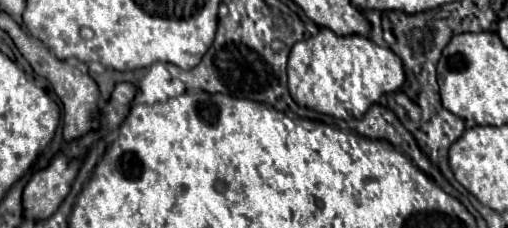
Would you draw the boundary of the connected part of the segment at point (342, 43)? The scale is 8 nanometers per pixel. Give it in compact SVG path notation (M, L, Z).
M321 29L315 37L299 41L289 53L289 93L301 107L337 117L361 119L383 95L397 91L405 81L403 61L387 47L375 45L363 35L335 35Z

